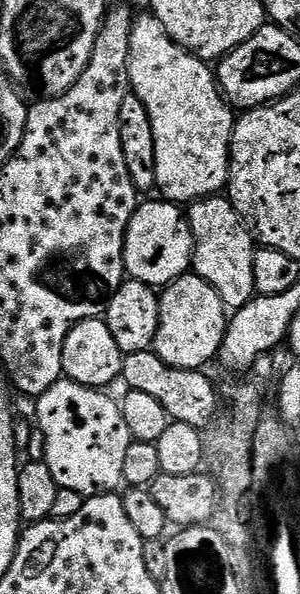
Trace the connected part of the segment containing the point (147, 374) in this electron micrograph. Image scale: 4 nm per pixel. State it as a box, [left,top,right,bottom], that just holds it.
[120,351,220,431]

